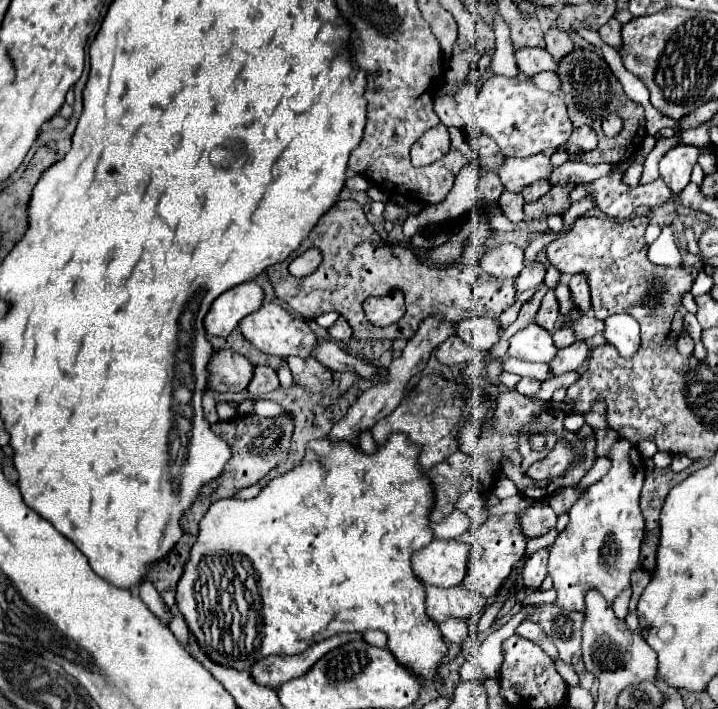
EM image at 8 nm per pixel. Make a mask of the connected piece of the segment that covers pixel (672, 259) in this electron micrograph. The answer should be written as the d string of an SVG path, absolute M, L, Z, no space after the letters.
M664 226L658 240L648 248L648 258L650 260L668 260L668 266L674 266L674 268L682 266L682 254L674 242L674 232L670 226Z

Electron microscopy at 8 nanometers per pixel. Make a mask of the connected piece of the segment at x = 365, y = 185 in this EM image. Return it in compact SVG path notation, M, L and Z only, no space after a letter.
M357 174L356 177L347 178L344 186L347 186L350 190L367 191L370 188L371 183L366 176Z

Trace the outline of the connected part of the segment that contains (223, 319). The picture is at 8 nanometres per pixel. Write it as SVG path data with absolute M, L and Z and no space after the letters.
M244 282L240 286L234 286L214 300L204 318L204 328L212 336L228 336L238 326L238 322L258 310L260 304L262 288L256 282Z

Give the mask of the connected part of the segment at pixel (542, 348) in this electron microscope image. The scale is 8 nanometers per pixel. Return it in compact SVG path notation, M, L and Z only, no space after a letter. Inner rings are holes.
M530 324L522 332L518 332L510 340L510 348L508 348L508 354L518 360L546 362L546 364L550 364L554 360L556 352L558 352L558 348L554 346L552 332L540 328L538 324Z

